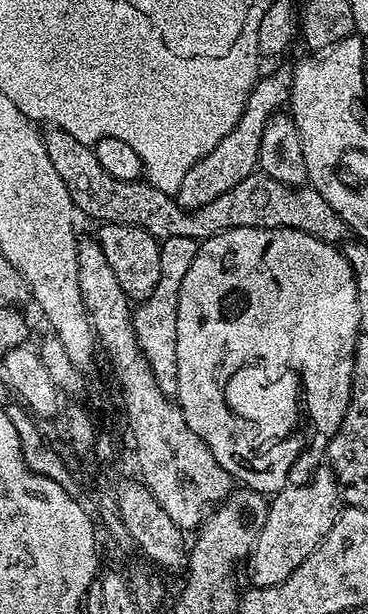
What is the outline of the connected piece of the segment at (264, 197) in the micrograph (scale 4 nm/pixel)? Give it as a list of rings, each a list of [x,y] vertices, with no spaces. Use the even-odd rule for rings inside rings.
[[[50,128],[48,132],[43,137],[47,156],[51,158],[59,179],[63,179],[63,187],[67,187],[67,195],[71,195],[74,210],[78,214],[86,213],[87,216],[94,217],[97,223],[134,225],[147,231],[147,235],[157,238],[158,242],[171,239],[175,235],[183,235],[187,239],[204,239],[235,227],[298,229],[335,246],[350,240],[347,223],[343,223],[335,207],[331,207],[331,203],[327,203],[327,199],[323,199],[323,195],[319,195],[319,191],[312,187],[284,185],[263,172],[255,171],[247,175],[243,183],[235,183],[231,191],[223,191],[219,199],[207,203],[207,207],[184,209],[170,194],[159,191],[144,179],[111,179],[111,175],[103,171],[99,159],[95,159],[92,148],[88,144],[84,145],[81,142],[84,140],[78,139],[74,134],[55,128]]]

